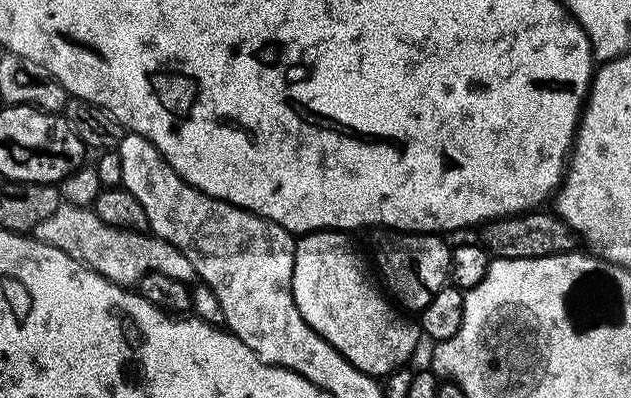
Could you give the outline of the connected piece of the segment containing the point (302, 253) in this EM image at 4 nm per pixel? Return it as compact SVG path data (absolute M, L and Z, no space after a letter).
M313 230L296 241L293 300L305 324L333 344L345 360L366 374L386 376L408 365L407 361L419 346L421 331L412 319L410 322L402 318L407 316L392 305L388 295L377 285L369 266L367 271L362 256L347 238L350 237L338 230Z

